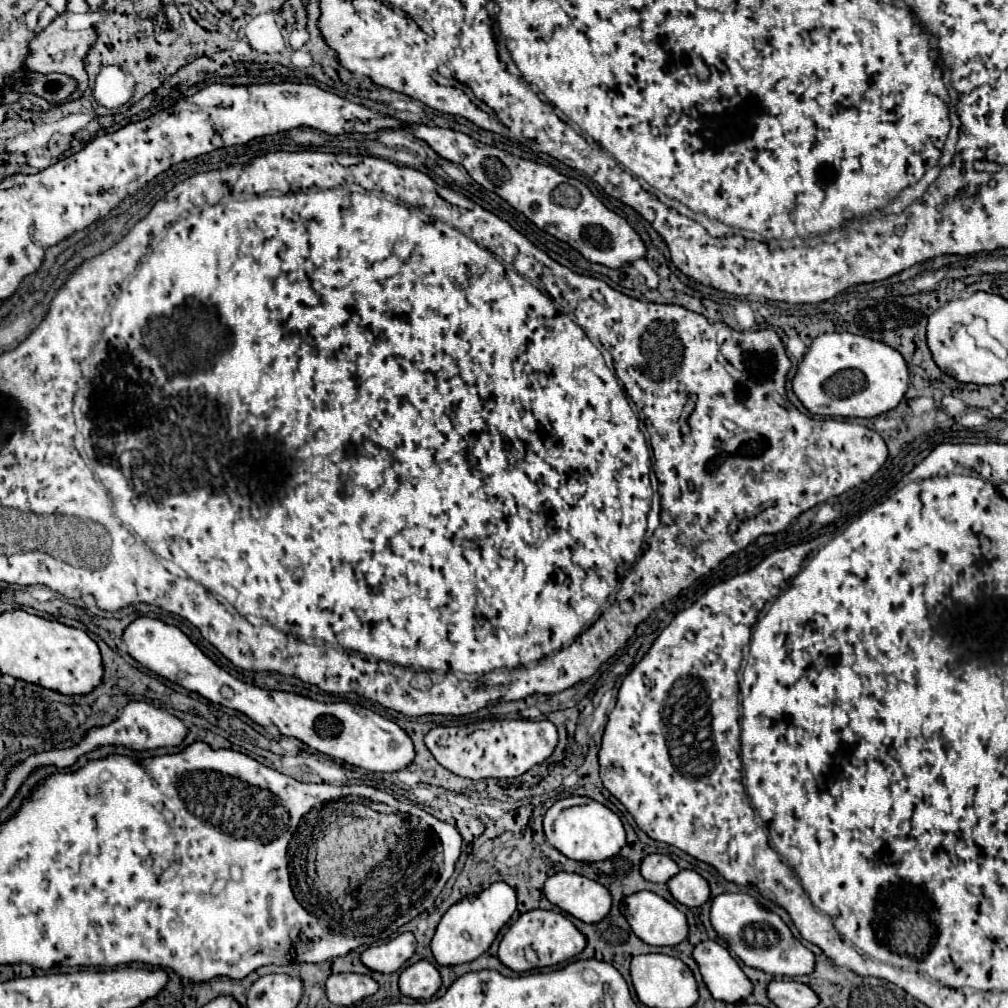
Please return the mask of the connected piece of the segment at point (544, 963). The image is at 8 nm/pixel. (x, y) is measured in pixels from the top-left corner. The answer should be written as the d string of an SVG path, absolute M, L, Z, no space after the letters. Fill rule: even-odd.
M534 909L534 911L528 911L524 915L520 915L520 919L510 925L510 929L504 933L504 937L500 941L498 957L506 967L510 967L516 973L522 973L522 971L534 969L536 965L538 967L552 967L552 965L564 963L564 961L580 955L584 951L586 943L588 943L586 935L580 933L576 929L576 925L568 917L564 917L562 913ZM526 947L532 947L536 951L538 963L530 963L526 959Z

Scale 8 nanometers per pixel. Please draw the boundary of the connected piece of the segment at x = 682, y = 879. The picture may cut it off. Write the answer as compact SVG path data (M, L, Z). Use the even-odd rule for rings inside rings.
M680 871L670 881L672 897L686 907L700 907L710 899L708 881L696 871Z

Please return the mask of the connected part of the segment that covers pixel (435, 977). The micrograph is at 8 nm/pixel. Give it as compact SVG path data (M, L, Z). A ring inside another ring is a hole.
M418 961L400 975L400 993L418 1001L428 1001L442 985L440 973L430 961Z

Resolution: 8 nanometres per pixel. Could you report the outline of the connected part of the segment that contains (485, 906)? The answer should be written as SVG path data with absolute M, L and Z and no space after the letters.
M492 883L488 889L484 889L478 897L474 899L462 899L460 903L452 905L432 939L432 953L438 965L460 965L460 963L470 963L484 955L492 941L496 939L498 931L508 923L508 919L516 911L516 893L510 885L506 883Z

